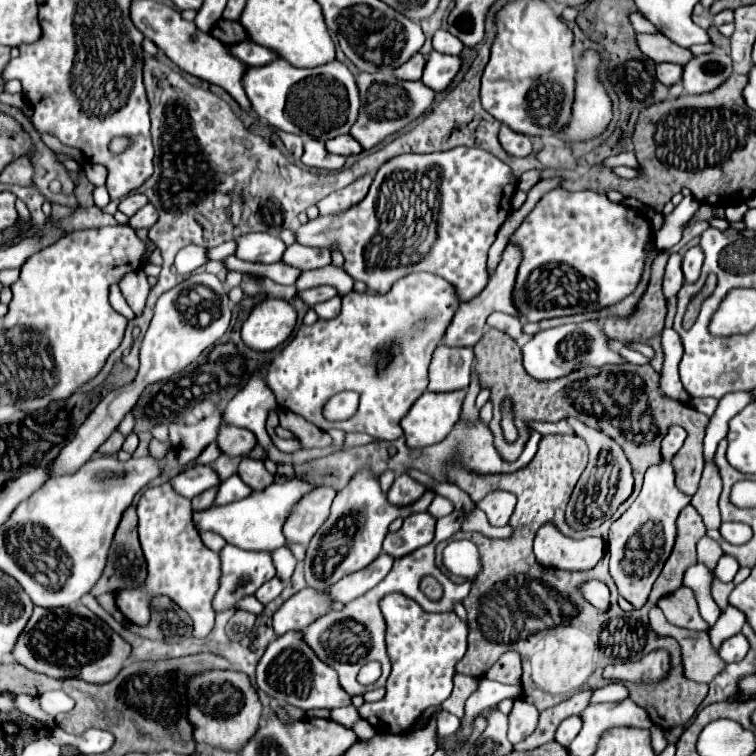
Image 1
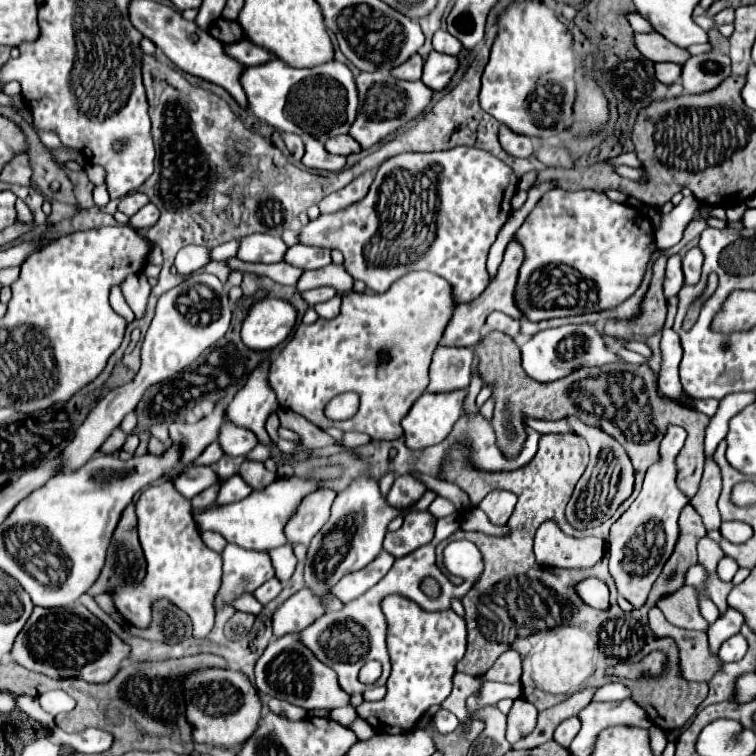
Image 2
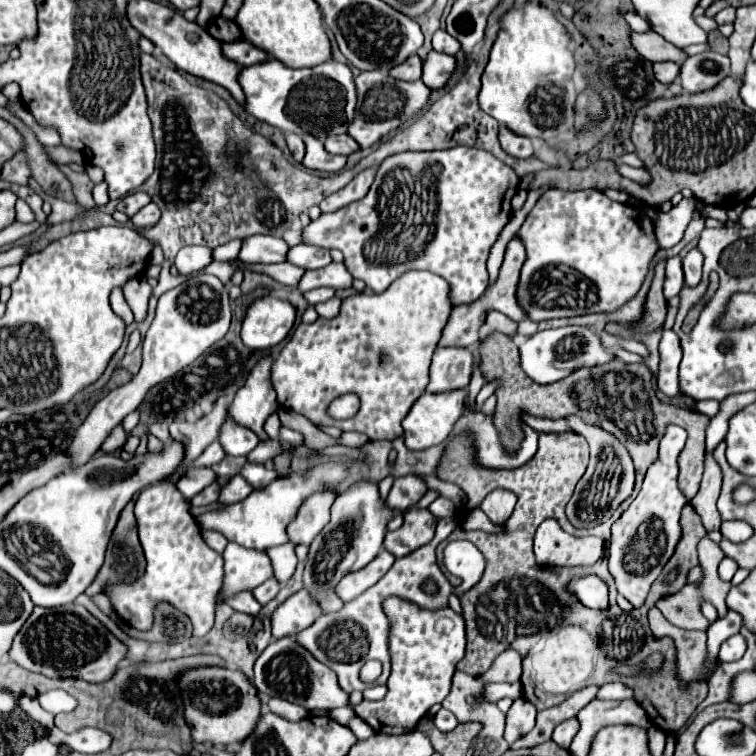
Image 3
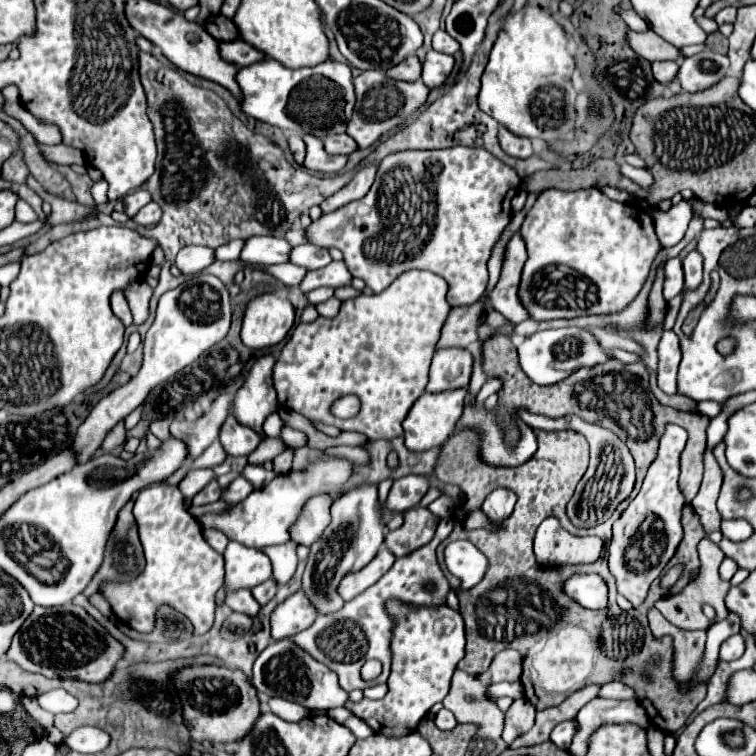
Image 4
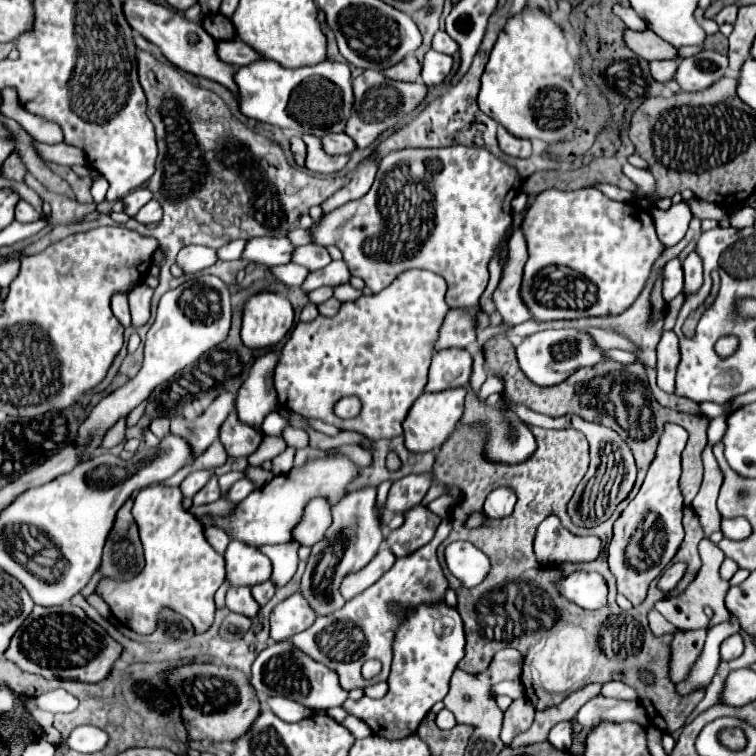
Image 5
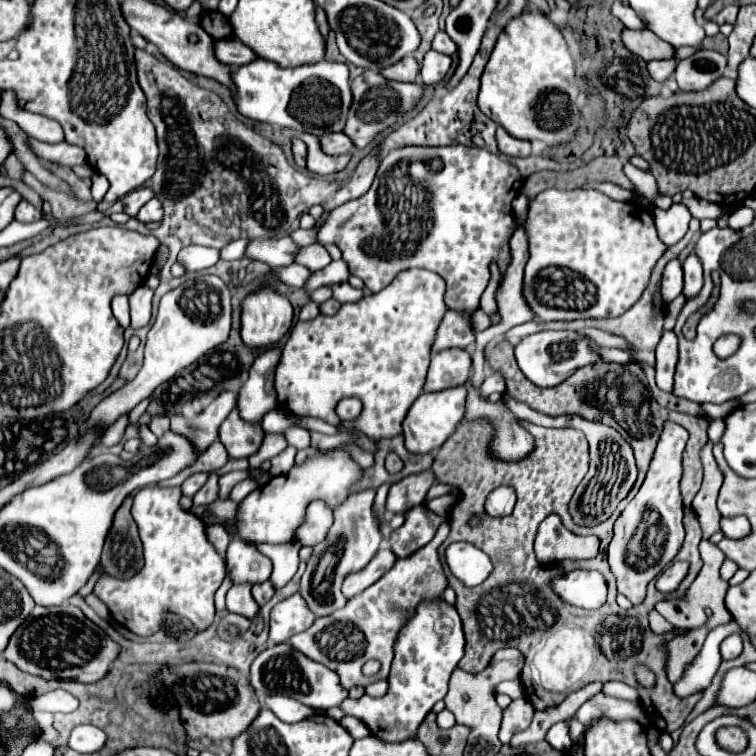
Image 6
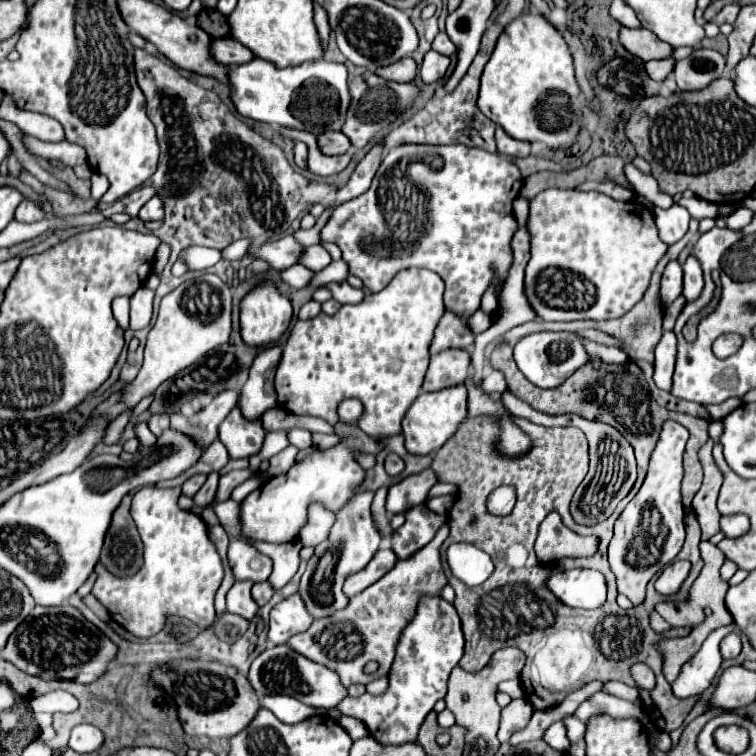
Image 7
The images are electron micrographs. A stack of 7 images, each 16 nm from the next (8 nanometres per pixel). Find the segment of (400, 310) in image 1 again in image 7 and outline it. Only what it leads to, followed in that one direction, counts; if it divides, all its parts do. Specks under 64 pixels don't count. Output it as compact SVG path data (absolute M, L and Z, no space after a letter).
M410 268L398 272L382 292L368 294L358 304L344 304L334 316L318 314L306 322L298 320L284 344L284 352L276 368L274 386L278 392L278 404L292 414L316 416L328 424L336 424L338 402L344 398L358 398L364 404L364 412L358 420L362 432L378 440L400 434L404 414L422 390L430 362L430 344L444 314L444 280L430 270Z

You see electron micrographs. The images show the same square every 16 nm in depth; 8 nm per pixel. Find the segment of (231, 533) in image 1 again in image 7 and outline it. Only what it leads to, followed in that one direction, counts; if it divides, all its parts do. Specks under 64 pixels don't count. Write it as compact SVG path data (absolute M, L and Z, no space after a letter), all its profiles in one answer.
M356 398L342 400L338 404L340 422L334 428L336 428L336 434L344 434L348 436L348 440L340 442L334 448L306 456L300 464L294 464L290 472L270 478L266 484L256 488L240 504L240 536L242 538L270 542L270 544L292 542L296 538L296 532L304 526L308 504L322 502L326 508L334 512L334 508L340 508L340 504L344 504L354 494L354 486L364 478L364 470L354 462L352 448L358 448L362 452L366 450L370 454L376 454L380 450L374 438L366 436L360 428L356 428L356 420L360 418L360 412L362 412L362 404Z

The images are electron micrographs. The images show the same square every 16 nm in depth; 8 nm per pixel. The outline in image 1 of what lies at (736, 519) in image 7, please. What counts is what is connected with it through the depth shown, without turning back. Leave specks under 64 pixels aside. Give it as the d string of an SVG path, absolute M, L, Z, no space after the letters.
M724 522L720 526L720 534L724 540L728 540L730 544L746 544L752 538L752 530L746 524L736 524L736 522Z

